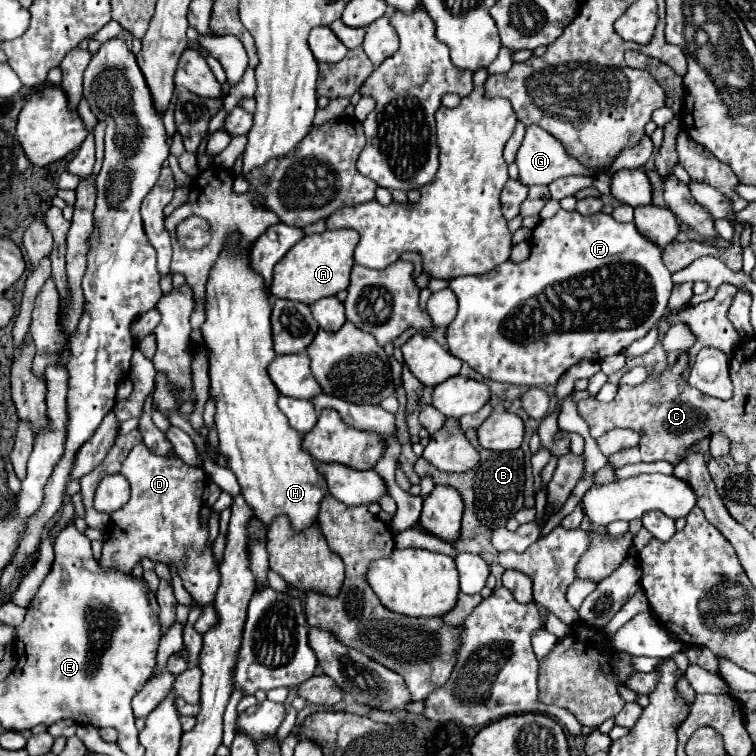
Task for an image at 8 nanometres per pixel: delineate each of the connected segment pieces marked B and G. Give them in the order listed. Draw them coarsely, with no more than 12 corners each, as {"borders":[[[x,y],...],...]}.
{"borders":[[[486,450],[480,462],[440,472],[418,458],[416,474],[464,500],[462,538],[506,524],[522,508],[524,454]],[[528,126],[516,154],[520,182],[550,184],[568,174],[595,176],[568,158],[540,126]]]}

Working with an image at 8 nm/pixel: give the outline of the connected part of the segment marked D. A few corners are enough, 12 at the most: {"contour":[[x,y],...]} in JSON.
{"contour":[[136,444],[102,568],[172,564],[210,604],[220,572],[200,520],[206,472]]}

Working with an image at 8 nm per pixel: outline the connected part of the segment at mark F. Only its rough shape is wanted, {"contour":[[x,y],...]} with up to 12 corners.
{"contour":[[558,212],[450,288],[448,352],[544,386],[666,314],[662,250]]}

